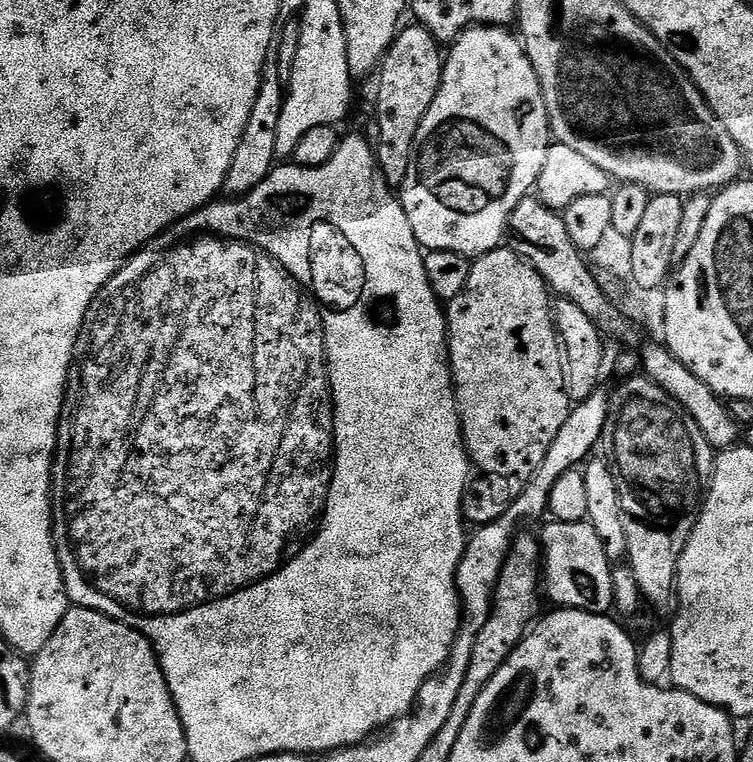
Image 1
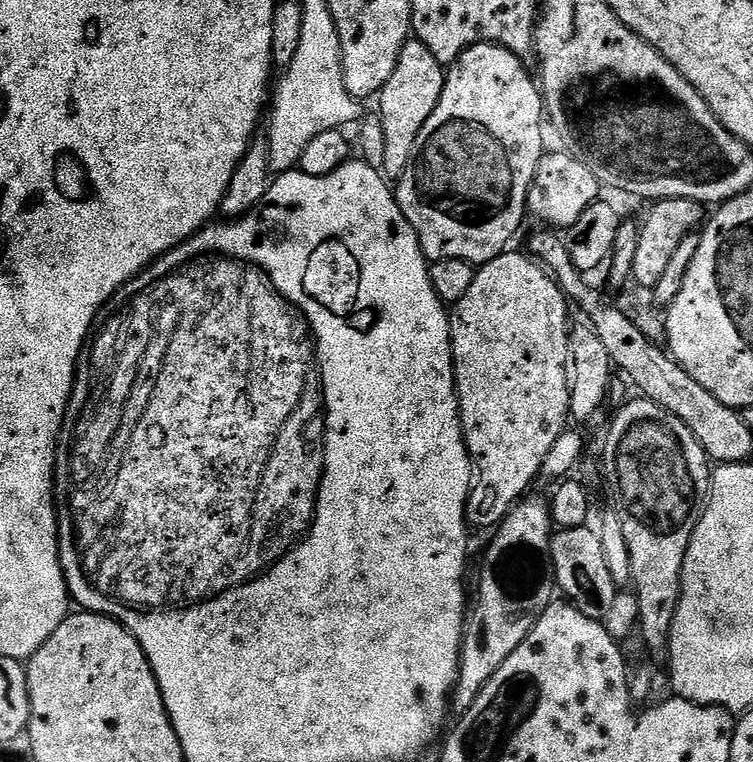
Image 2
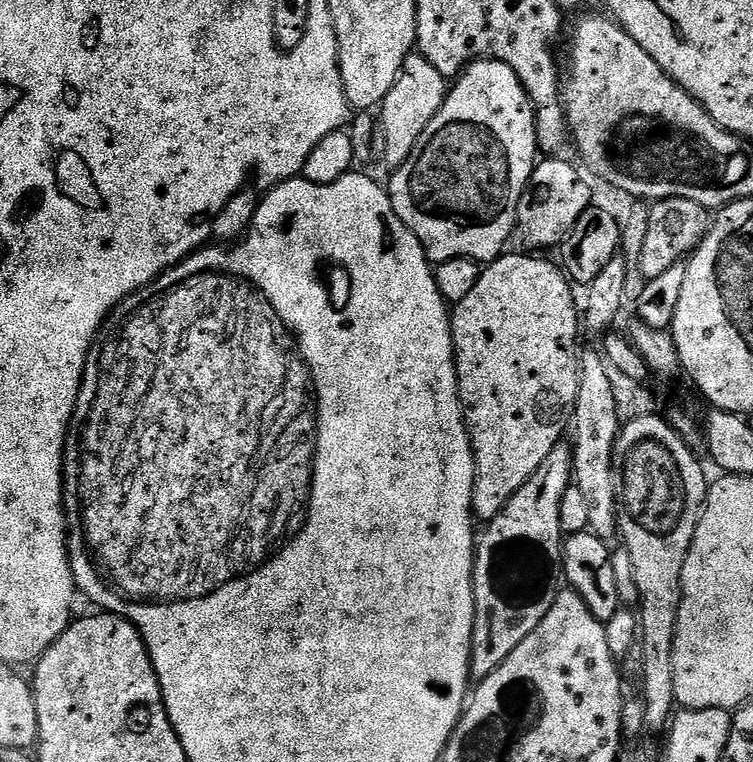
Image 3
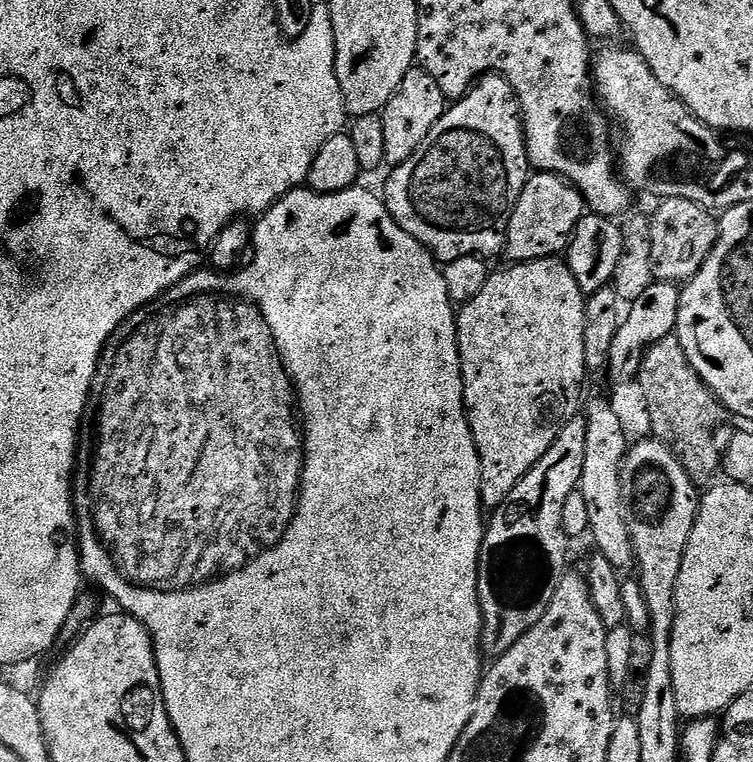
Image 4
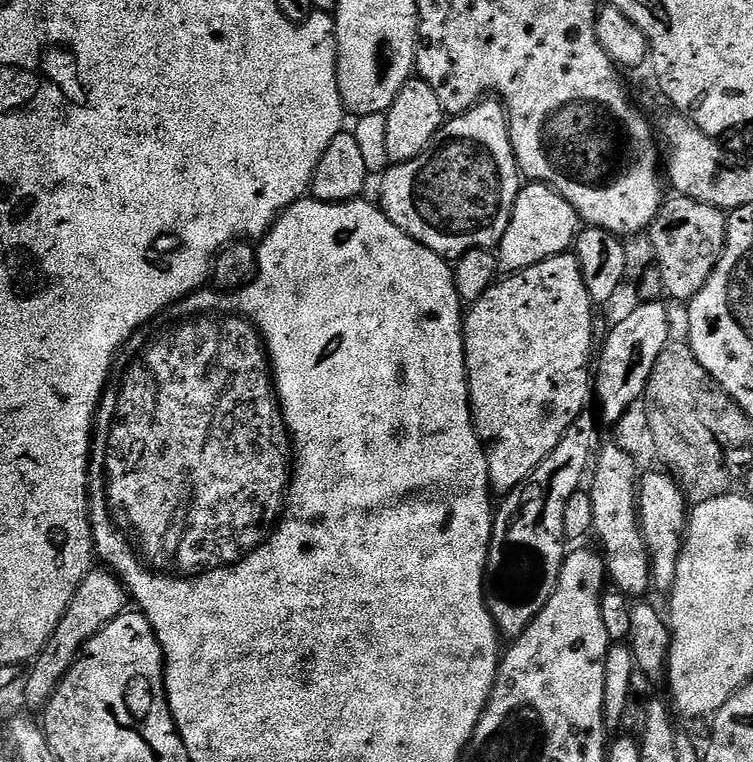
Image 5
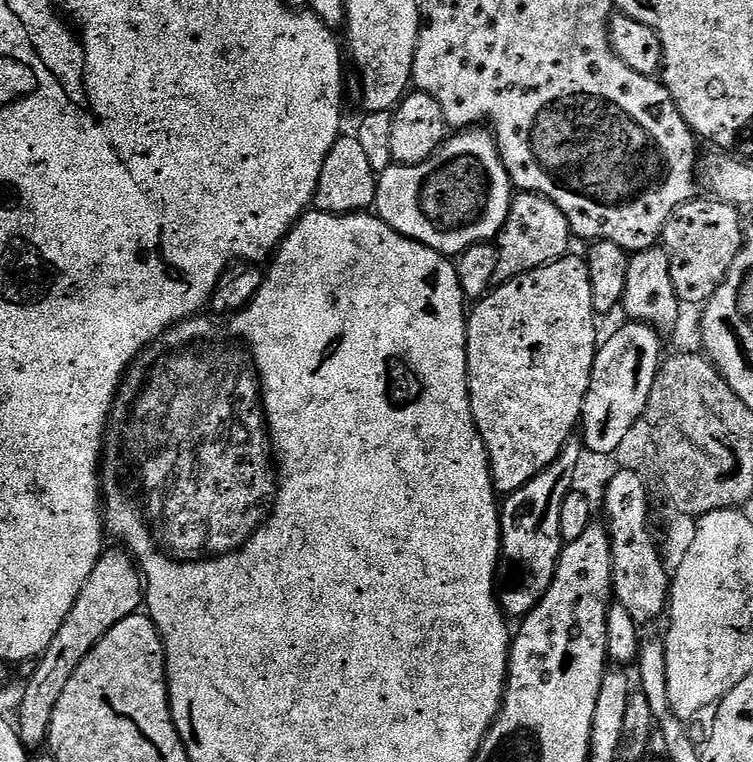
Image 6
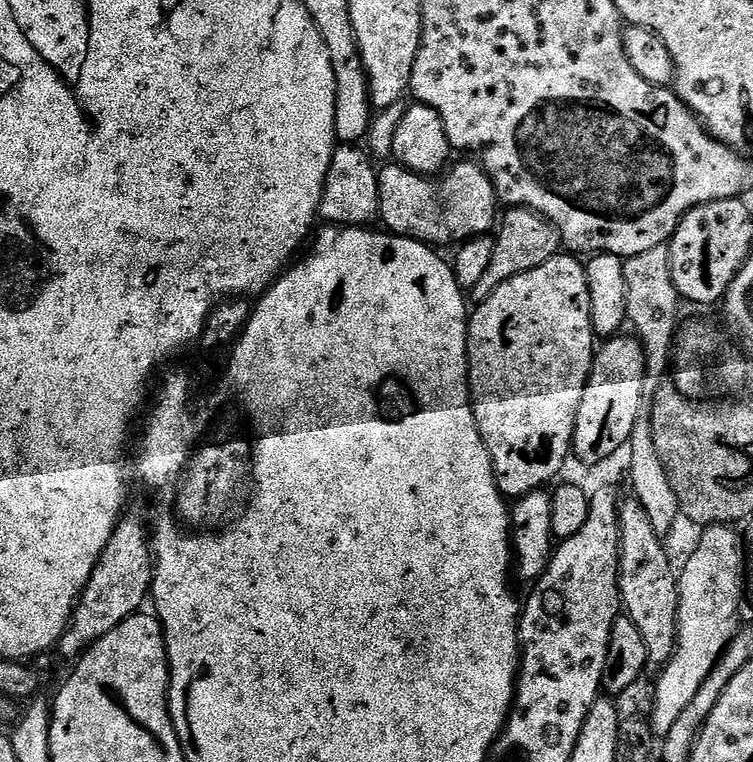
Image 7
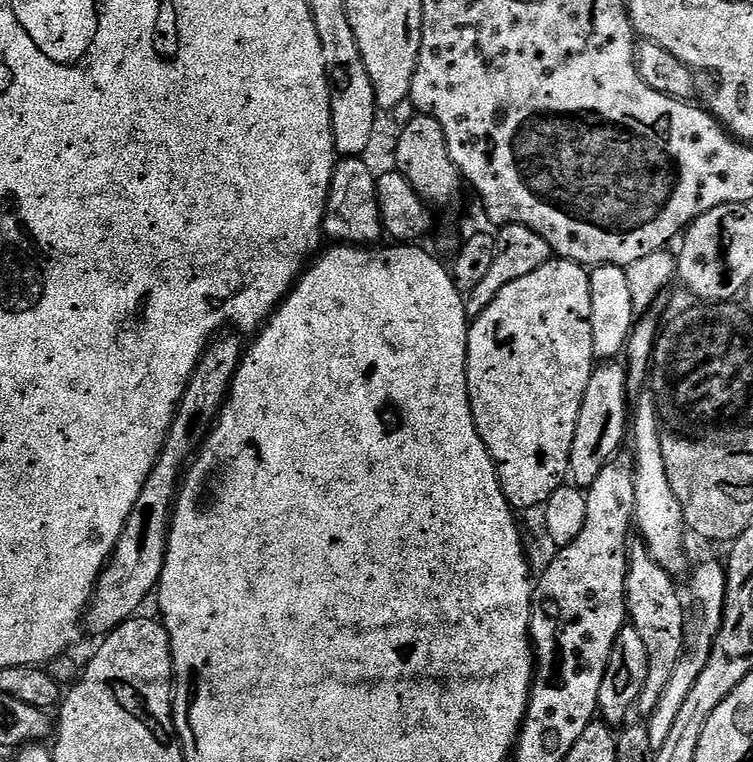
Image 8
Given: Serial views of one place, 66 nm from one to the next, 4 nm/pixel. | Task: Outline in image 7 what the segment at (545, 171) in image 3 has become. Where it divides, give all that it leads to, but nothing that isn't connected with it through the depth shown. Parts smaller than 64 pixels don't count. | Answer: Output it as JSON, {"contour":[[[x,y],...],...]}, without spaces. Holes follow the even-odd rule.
{"contour":[[[508,208],[503,213],[502,223],[494,236],[494,254],[490,261],[489,268],[486,269],[478,286],[470,289],[470,300],[473,305],[482,303],[502,282],[510,282],[518,274],[526,274],[526,270],[534,270],[542,266],[542,262],[550,262],[550,258],[561,255],[562,241],[560,231],[556,229],[550,221],[544,219],[538,212],[533,212],[530,208]]]}

